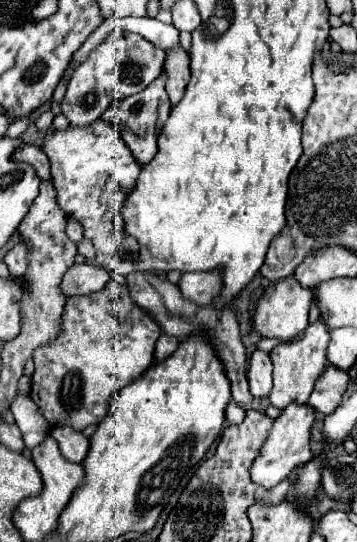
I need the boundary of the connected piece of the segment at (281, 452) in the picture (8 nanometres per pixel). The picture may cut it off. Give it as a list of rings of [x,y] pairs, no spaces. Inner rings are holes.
[[[290,404],[286,410],[282,410],[282,414],[274,420],[272,432],[264,444],[264,450],[260,452],[260,456],[254,460],[252,466],[252,480],[256,484],[262,484],[264,488],[272,488],[278,482],[282,482],[284,478],[290,476],[290,472],[296,466],[302,466],[304,462],[308,462],[314,454],[310,450],[310,432],[312,426],[316,422],[316,412],[312,406],[308,404]]]

